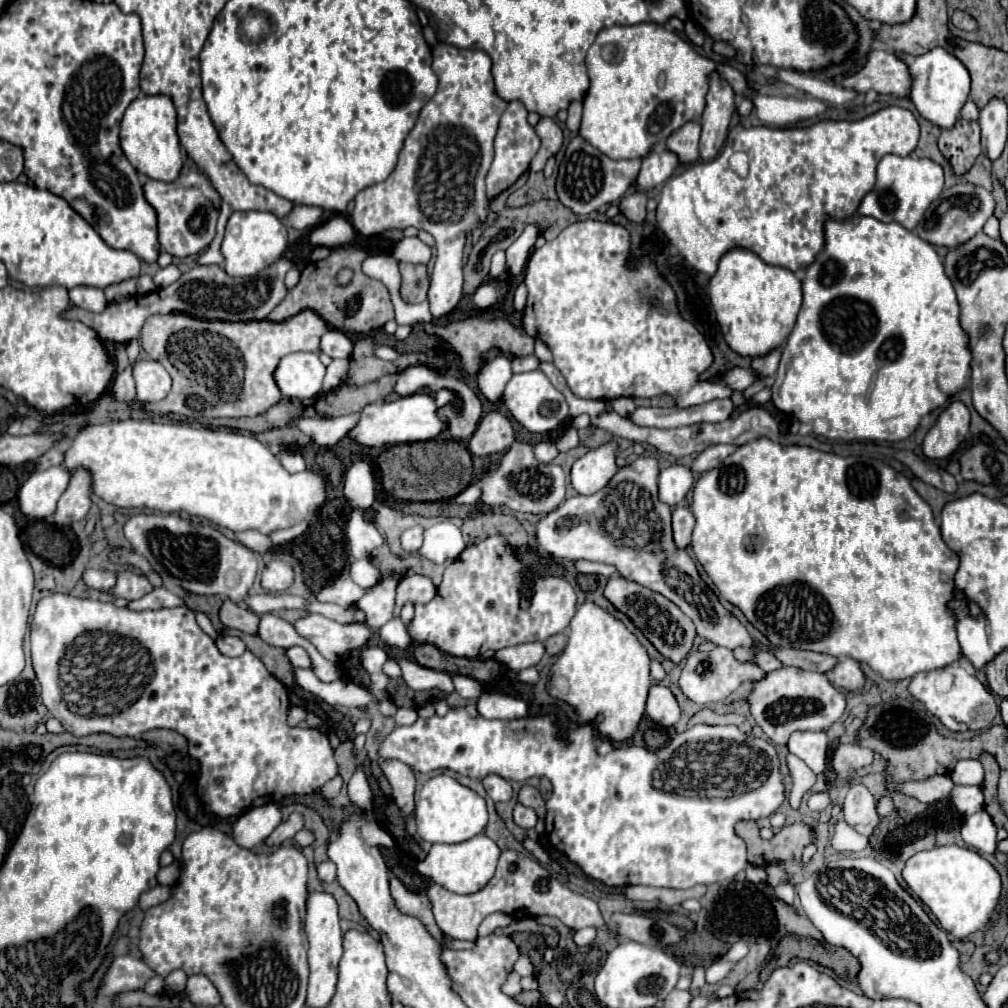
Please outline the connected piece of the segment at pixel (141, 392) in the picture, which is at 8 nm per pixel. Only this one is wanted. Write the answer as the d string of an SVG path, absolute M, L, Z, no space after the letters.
M140 361L134 365L136 399L150 403L160 401L170 393L172 379L158 361Z

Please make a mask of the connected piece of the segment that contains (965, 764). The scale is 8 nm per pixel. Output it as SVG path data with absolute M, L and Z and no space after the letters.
M962 759L950 773L952 781L958 785L980 785L984 779L982 765L976 759Z

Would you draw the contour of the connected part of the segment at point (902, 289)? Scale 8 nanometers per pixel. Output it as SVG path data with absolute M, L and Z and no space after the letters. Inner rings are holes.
M858 217L856 221L826 219L824 249L808 267L806 277L802 279L802 293L804 293L804 301L798 313L798 319L782 351L782 359L774 377L772 401L780 411L796 417L800 423L812 423L812 431L816 435L822 435L832 441L902 441L916 431L924 415L944 405L946 399L950 399L954 393L962 391L968 385L970 351L966 351L966 333L962 331L958 323L960 307L958 307L956 291L950 279L946 279L942 259L932 249L932 245L926 243L924 239L918 239L918 235L914 235L912 231L906 231L902 225L894 221L882 223L874 217Z

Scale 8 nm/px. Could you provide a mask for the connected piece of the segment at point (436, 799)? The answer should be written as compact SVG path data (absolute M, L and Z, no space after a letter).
M436 775L424 783L416 799L418 835L428 843L462 843L482 833L488 823L486 801L476 791L460 785L450 775Z

